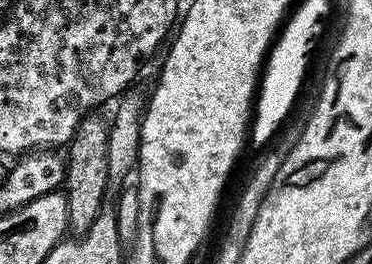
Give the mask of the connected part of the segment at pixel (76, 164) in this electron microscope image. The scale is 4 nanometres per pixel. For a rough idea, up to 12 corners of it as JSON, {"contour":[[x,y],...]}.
{"contour":[[78,124],[65,153],[68,226],[83,233],[103,206],[108,128]]}

